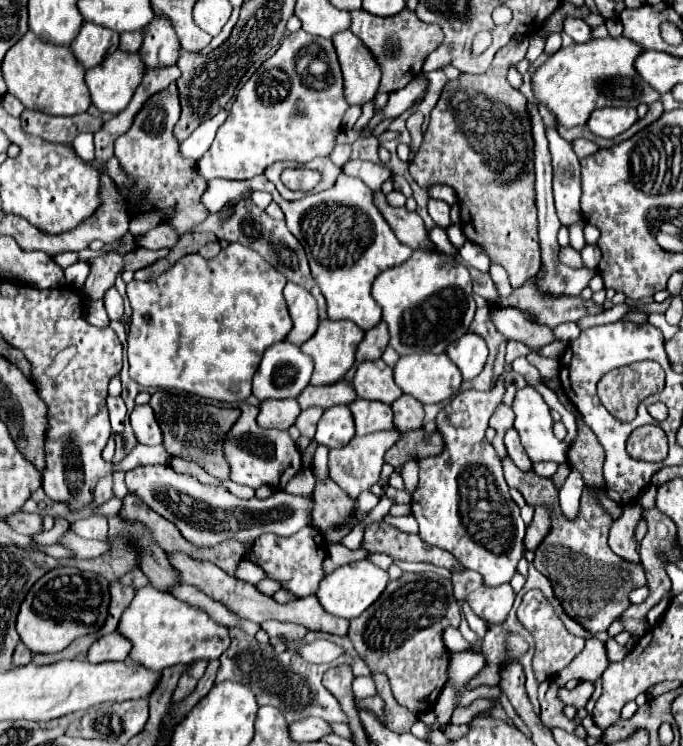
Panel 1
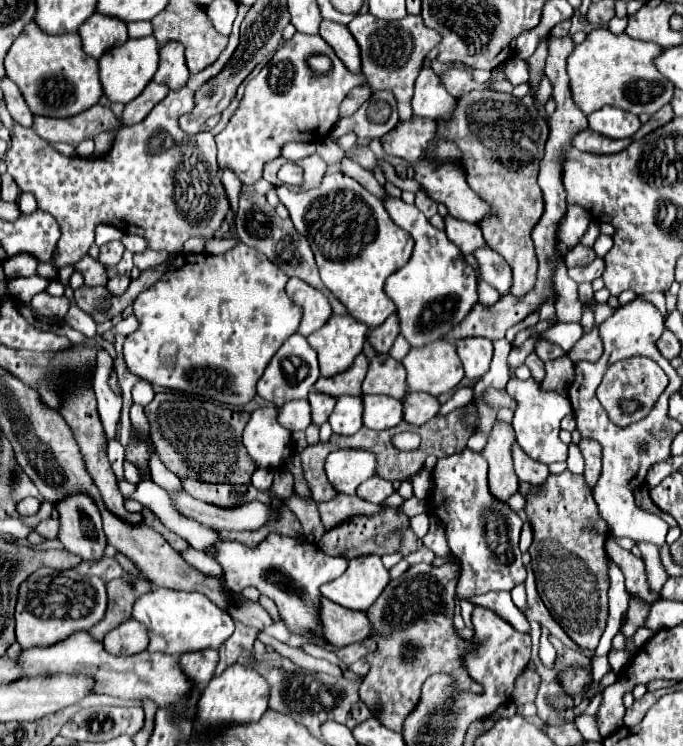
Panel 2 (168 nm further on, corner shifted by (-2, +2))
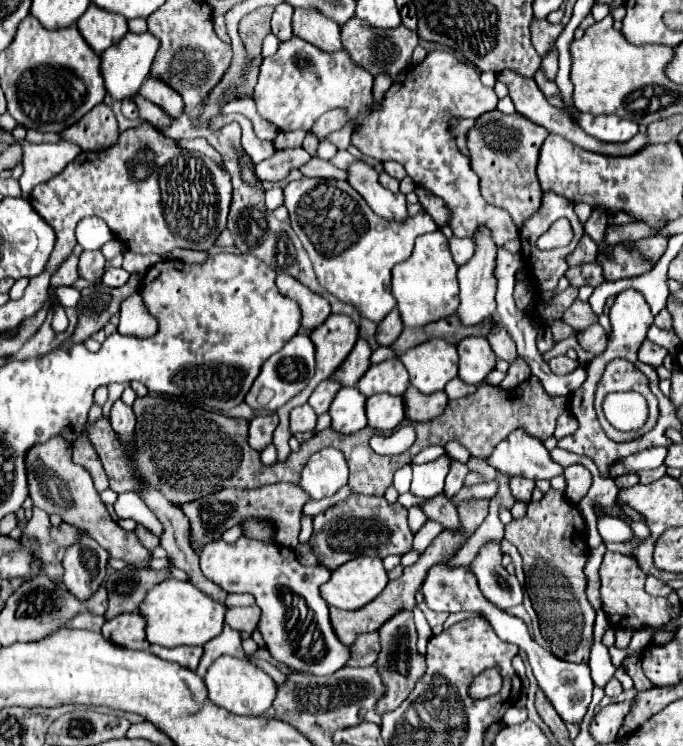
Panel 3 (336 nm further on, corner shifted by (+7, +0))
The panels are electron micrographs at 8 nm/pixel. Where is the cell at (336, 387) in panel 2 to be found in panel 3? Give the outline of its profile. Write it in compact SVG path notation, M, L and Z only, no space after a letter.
M358 338L354 350L348 354L348 358L342 362L342 366L330 378L340 382L342 386L356 386L356 382L370 368L370 356L372 356L370 344L364 338Z

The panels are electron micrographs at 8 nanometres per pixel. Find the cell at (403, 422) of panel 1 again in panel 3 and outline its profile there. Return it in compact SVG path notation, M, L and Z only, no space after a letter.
M410 386L404 394L404 404L406 404L406 416L414 422L428 422L436 416L442 414L446 408L448 396L444 392L434 392L434 394L422 394L414 386Z

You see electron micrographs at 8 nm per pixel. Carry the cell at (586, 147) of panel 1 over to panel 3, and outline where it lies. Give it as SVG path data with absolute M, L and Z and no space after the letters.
M510 70L498 72L496 78L508 86L508 90L510 90L510 98L512 98L512 102L514 102L518 114L526 116L526 118L532 120L534 124L544 126L544 128L546 128L548 132L552 132L552 134L566 136L566 140L570 140L570 142L574 142L574 144L578 144L578 146L582 146L582 148L586 148L586 150L590 150L590 152L598 152L598 154L606 154L606 156L632 156L634 152L640 152L646 144L650 144L650 140L648 140L648 136L646 136L644 130L642 130L638 136L634 136L632 140L622 142L622 144L608 144L608 142L596 140L594 136L588 136L586 132L582 132L582 128L578 128L578 124L574 124L572 118L570 118L564 110L550 106L548 100L544 98L544 94L540 92L540 88L536 86L534 78L524 78L524 76L520 76L520 74L516 74L516 72L510 72Z

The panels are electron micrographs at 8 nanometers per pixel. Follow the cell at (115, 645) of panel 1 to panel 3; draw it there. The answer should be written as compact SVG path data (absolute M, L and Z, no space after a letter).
M130 612L116 616L114 620L108 620L102 628L102 634L106 640L110 640L116 646L128 648L128 650L148 650L148 640L144 626L146 622L142 620L140 612Z

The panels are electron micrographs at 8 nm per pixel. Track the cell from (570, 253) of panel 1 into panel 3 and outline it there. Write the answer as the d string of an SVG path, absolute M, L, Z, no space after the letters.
M584 234L582 240L578 242L576 250L566 258L570 266L578 266L578 264L586 264L586 262L594 262L598 258L598 244L588 236Z

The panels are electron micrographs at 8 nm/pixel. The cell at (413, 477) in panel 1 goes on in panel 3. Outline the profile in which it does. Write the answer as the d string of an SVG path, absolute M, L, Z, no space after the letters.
M428 446L428 448L424 448L420 454L416 454L414 456L414 464L426 464L426 462L432 462L432 460L436 460L436 458L440 458L444 454L444 448L442 446Z

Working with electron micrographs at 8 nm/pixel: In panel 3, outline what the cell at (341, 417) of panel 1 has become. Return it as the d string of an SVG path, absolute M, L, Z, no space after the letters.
M356 386L340 388L330 406L332 428L342 434L354 434L362 430L368 424L364 414L364 404L366 396L362 396L362 392Z

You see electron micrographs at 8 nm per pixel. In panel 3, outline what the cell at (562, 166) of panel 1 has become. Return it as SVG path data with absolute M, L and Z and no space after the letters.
M552 46L550 52L542 58L542 68L550 80L556 78L556 72L558 72L558 50L556 50L556 46Z

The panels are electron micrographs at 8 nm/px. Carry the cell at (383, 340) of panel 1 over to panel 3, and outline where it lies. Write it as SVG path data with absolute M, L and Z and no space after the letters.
M394 308L378 326L378 334L376 334L376 340L380 346L390 346L402 332L404 324L400 320L400 312L398 308Z

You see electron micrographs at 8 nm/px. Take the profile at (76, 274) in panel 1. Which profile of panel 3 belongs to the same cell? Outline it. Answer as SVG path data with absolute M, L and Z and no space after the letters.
M72 286L58 288L58 300L62 302L62 306L76 308L76 306L78 306L78 300L80 300L80 292L78 292L78 290L74 290Z

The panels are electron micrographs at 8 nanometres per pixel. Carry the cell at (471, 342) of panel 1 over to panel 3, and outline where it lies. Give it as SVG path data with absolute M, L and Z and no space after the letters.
M470 336L458 342L460 354L460 372L458 378L466 384L480 384L494 368L496 354L490 348L488 340L482 336Z

